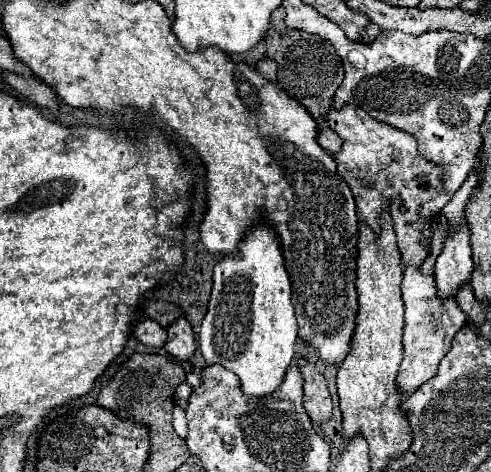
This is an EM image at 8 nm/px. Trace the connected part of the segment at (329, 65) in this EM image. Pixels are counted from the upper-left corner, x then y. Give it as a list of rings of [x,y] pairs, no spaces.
[[[279,6],[271,14],[271,28],[265,36],[265,46],[267,46],[267,58],[275,60],[279,70],[277,70],[277,84],[293,98],[297,98],[307,112],[315,118],[319,126],[319,144],[335,154],[341,148],[341,138],[337,132],[333,132],[325,120],[327,112],[333,106],[333,94],[339,88],[343,80],[343,64],[341,58],[337,56],[333,44],[321,36],[313,36],[295,28],[289,28],[285,24],[285,8]]]

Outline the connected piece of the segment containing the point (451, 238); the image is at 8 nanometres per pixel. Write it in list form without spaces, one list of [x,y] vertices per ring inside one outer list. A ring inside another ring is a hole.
[[[463,226],[461,232],[451,232],[445,238],[443,252],[435,264],[437,294],[441,300],[453,298],[461,286],[465,286],[473,272],[469,228]]]

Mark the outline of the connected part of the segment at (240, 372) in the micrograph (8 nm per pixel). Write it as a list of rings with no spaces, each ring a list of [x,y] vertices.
[[[261,222],[249,232],[249,236],[243,238],[243,242],[239,244],[239,252],[239,258],[223,258],[213,270],[213,292],[209,300],[209,310],[199,328],[199,348],[205,362],[221,364],[223,368],[239,376],[245,396],[263,398],[275,392],[285,378],[285,372],[295,356],[293,346],[299,326],[291,304],[291,282],[283,266],[277,234],[265,222]]]

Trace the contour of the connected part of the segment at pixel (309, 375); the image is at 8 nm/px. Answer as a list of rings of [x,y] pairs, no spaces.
[[[305,356],[295,358],[301,374],[303,374],[303,402],[305,410],[315,424],[331,418],[331,396],[327,392],[327,382],[321,374],[321,368],[309,362]]]

